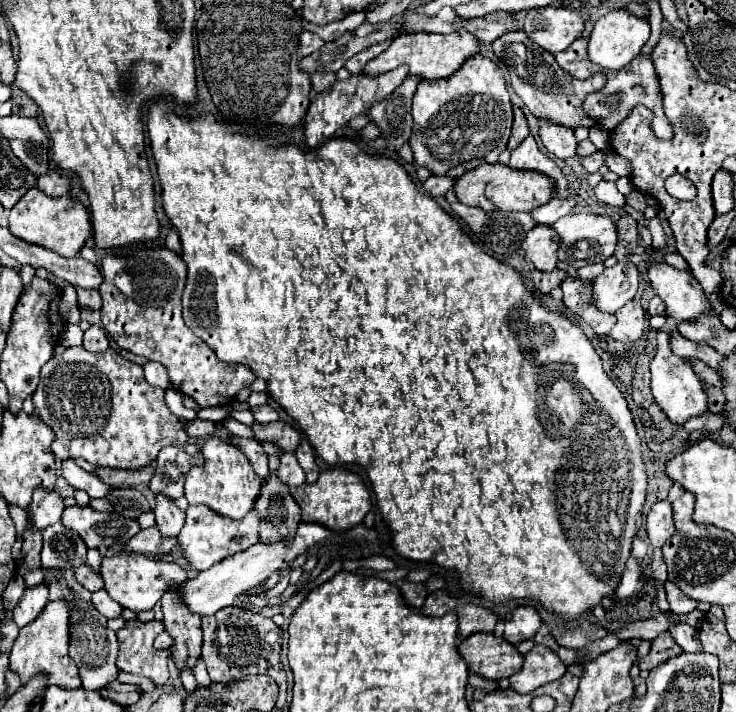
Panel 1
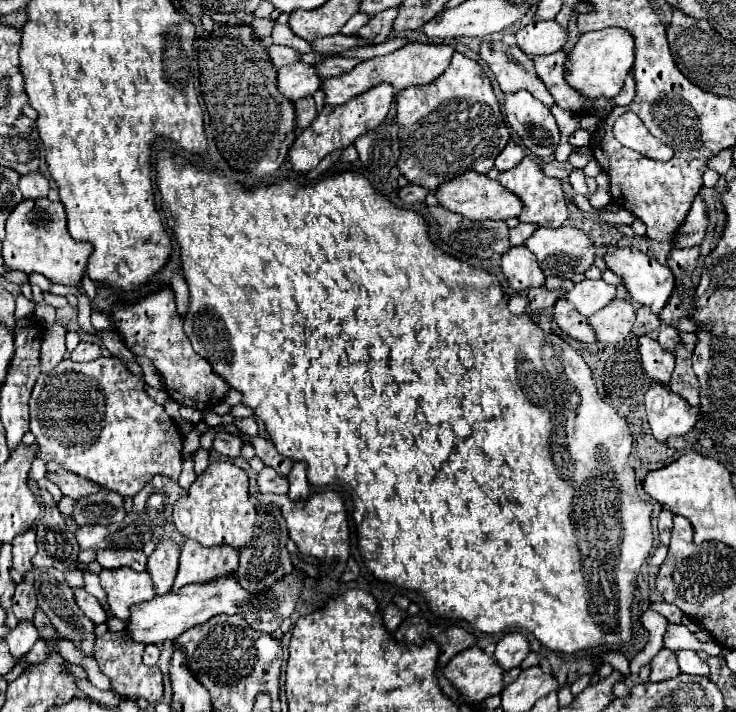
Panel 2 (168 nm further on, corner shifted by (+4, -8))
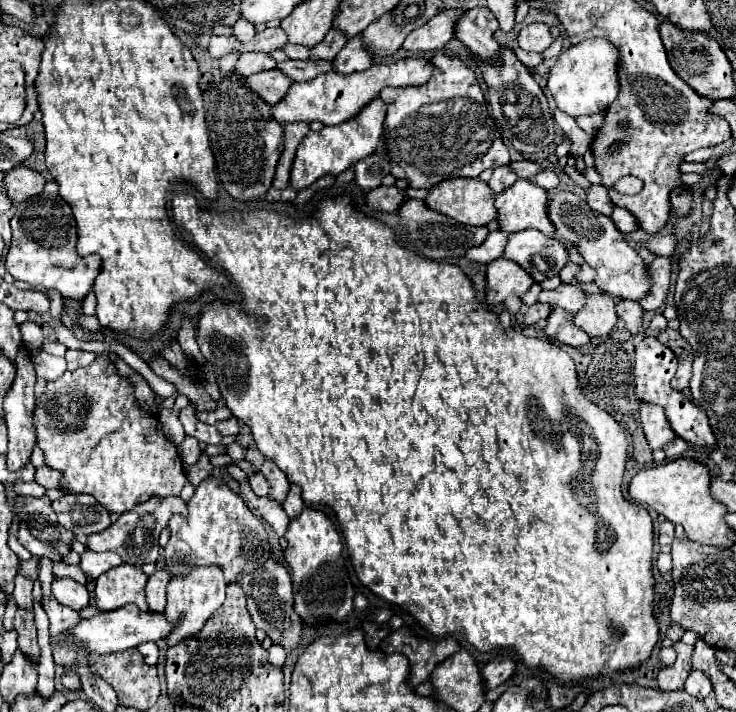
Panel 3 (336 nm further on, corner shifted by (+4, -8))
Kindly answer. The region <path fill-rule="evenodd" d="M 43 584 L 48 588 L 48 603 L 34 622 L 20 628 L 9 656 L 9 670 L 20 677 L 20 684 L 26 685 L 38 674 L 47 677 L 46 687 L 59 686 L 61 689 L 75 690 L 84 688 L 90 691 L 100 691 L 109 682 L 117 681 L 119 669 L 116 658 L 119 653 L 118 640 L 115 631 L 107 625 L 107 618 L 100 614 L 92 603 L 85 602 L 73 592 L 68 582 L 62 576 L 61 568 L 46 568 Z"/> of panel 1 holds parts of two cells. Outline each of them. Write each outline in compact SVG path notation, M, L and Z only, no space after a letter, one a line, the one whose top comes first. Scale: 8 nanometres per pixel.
M46 568L43 584L48 588L48 603L63 600L69 604L71 612L69 618L69 656L78 666L82 687L90 691L100 691L109 682L117 681L119 669L116 658L119 653L118 640L115 631L107 625L107 618L100 614L92 603L85 602L73 592L68 582L62 576L61 568Z
M58 600L46 604L34 622L20 628L9 656L9 670L20 677L20 684L26 685L38 674L47 677L46 687L59 686L61 689L75 690L82 687L78 666L69 656L70 606Z

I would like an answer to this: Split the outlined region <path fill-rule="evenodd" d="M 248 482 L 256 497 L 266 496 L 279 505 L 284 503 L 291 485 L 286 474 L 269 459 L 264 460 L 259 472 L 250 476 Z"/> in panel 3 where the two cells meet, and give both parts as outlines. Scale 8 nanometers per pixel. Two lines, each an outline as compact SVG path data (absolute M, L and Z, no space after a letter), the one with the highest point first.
M269 459L264 460L264 464L259 469L259 472L264 475L265 481L269 484L268 498L271 501L282 505L285 498L287 498L288 491L290 490L290 483L288 477L274 461Z
M258 471L248 478L249 486L256 497L268 497L269 484L265 481L264 475Z

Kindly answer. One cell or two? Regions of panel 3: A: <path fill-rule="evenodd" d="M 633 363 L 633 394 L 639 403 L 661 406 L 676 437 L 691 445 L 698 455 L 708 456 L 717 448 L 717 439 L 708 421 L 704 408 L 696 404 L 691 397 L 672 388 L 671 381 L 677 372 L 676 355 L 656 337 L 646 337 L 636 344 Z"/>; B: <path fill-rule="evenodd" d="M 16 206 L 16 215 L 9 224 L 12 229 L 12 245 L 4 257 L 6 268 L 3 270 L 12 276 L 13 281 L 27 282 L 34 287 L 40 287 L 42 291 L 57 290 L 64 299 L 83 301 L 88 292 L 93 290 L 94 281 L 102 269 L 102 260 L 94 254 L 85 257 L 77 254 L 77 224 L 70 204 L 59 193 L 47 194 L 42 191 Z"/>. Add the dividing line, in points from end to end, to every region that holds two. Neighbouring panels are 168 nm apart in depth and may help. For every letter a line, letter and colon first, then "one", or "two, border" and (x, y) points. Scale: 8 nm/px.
A: one
B: one

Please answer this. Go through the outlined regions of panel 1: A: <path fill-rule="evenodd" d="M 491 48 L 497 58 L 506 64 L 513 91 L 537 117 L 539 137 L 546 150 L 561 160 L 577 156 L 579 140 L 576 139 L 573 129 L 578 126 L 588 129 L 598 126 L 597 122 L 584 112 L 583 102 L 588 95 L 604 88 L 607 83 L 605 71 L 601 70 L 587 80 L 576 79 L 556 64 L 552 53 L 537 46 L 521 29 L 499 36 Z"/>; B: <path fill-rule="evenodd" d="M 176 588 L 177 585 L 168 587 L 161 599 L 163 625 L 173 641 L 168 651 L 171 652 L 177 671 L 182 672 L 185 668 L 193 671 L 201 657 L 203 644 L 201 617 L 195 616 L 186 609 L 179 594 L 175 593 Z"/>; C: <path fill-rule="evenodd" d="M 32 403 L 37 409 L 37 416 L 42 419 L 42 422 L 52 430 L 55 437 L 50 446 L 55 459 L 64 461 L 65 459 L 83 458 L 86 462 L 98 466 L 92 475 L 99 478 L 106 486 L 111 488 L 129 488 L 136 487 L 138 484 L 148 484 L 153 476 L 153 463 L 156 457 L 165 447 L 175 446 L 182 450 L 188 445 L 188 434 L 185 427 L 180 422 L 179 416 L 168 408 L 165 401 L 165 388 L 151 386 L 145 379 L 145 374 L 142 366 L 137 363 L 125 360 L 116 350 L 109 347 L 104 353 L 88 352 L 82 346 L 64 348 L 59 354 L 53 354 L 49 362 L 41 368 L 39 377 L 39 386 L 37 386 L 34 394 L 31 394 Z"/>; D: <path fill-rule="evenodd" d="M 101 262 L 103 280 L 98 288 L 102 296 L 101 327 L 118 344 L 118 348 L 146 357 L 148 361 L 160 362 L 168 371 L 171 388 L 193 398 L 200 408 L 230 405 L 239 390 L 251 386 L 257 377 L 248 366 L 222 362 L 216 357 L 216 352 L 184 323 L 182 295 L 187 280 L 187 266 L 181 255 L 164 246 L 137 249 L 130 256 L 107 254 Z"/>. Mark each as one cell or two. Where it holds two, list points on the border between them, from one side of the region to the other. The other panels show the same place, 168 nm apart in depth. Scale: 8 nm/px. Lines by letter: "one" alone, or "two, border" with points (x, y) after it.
A: two, border (537, 118), (540, 117), (544, 120), (557, 122), (572, 129)
B: one
C: two, border (152, 465), (145, 465), (139, 469), (98, 467)
D: one

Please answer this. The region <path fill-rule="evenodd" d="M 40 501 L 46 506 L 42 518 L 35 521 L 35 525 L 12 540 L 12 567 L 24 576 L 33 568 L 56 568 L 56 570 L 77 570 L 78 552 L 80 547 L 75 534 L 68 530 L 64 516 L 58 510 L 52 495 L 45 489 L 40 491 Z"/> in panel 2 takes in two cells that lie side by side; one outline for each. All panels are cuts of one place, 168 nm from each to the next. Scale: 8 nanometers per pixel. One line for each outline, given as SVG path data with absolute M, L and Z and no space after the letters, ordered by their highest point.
M41 489L40 494L46 512L34 525L37 551L31 560L33 568L56 568L63 572L77 570L78 552L81 550L75 534L68 530L52 495L45 489Z
M35 527L29 528L12 540L12 567L24 576L33 571L32 557L37 551L37 535Z

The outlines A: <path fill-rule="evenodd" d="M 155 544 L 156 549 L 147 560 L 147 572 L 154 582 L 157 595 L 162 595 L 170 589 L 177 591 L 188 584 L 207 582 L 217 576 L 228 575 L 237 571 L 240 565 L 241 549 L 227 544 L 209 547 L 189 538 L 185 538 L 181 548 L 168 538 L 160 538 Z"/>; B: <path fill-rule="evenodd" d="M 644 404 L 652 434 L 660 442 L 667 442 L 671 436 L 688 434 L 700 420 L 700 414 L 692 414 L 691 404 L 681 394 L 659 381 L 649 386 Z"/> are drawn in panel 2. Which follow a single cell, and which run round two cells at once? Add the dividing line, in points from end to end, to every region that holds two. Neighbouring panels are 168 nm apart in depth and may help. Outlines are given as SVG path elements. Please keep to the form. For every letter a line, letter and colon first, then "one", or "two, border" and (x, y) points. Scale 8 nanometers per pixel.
A: two, border (181, 548), (178, 553), (178, 564), (173, 579), (173, 588)
B: one

